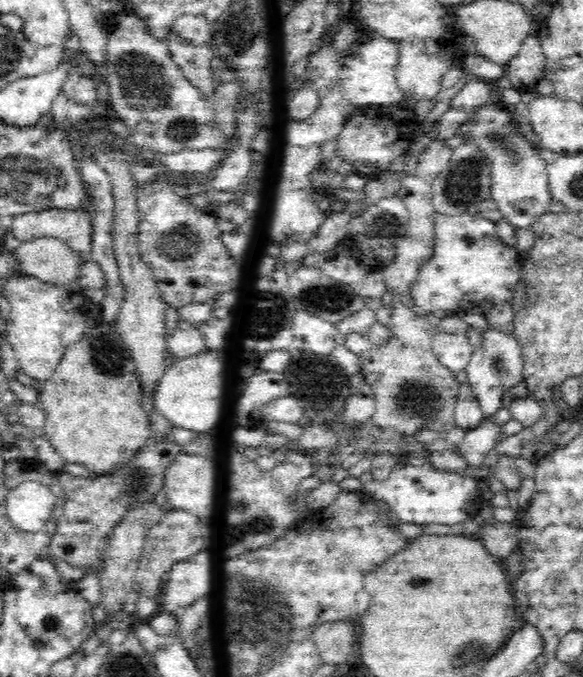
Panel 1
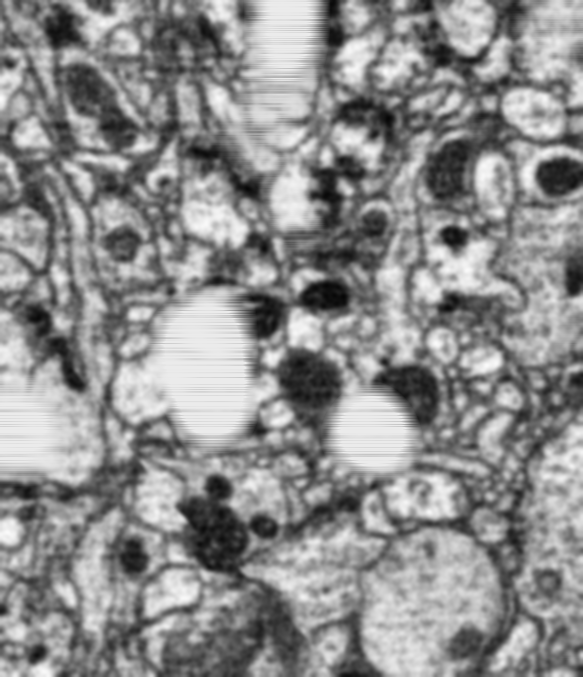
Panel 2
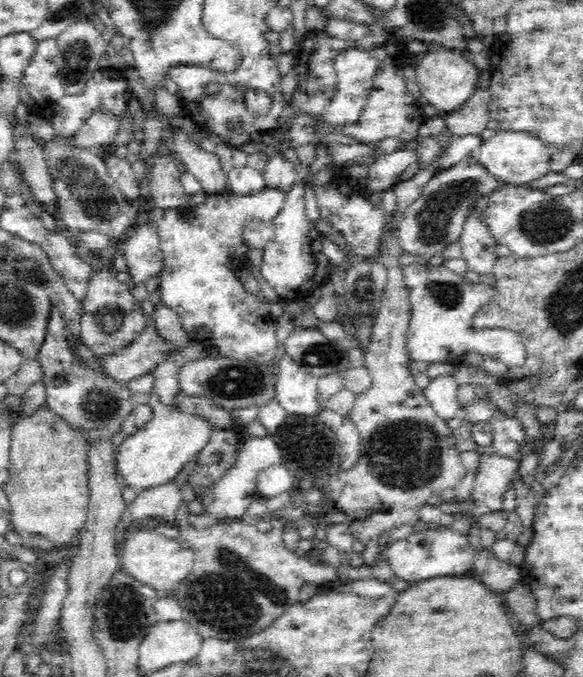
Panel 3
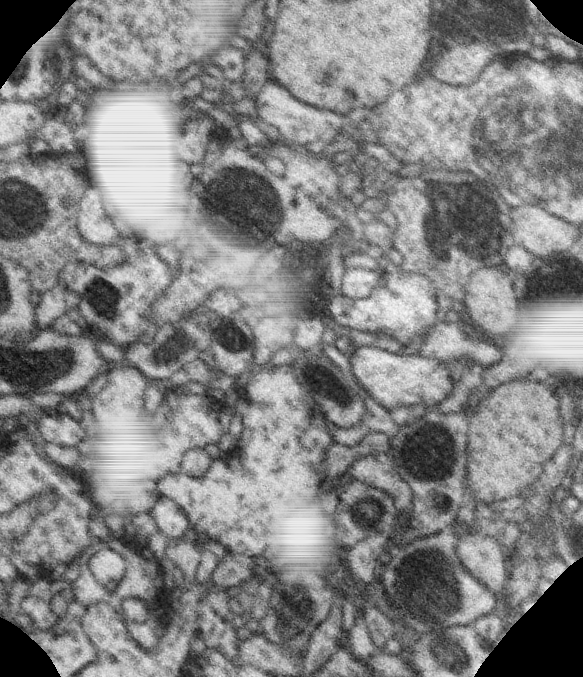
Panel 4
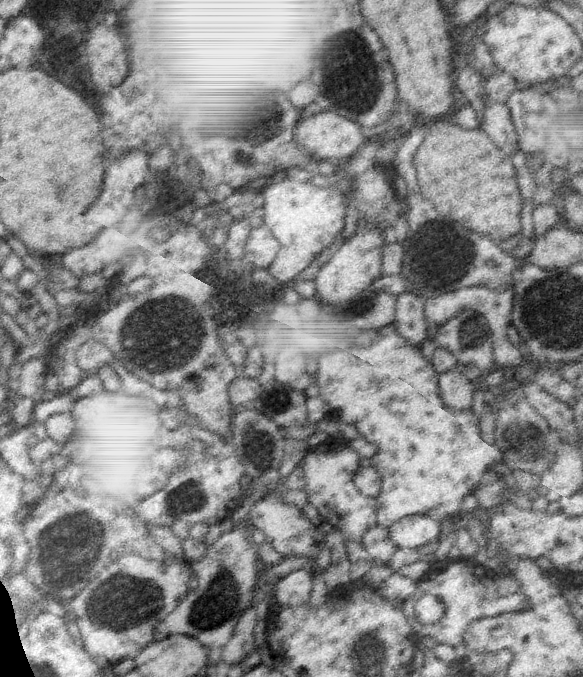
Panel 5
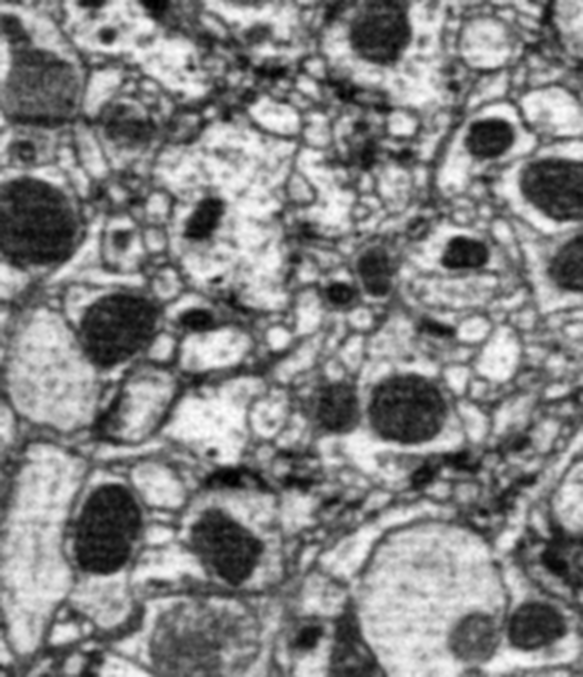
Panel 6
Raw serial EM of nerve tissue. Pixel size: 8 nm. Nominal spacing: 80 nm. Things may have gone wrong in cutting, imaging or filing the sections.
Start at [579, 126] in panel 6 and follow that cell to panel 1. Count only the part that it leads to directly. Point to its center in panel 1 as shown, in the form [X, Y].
[566, 127]

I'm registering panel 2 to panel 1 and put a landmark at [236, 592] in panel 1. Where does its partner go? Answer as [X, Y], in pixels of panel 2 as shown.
[259, 610]

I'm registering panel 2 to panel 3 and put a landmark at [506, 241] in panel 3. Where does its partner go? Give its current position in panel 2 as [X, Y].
[520, 191]

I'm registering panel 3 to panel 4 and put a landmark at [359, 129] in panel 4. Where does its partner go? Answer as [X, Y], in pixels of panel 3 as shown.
[373, 594]

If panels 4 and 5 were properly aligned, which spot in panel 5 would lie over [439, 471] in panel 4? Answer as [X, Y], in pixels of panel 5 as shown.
[464, 254]

